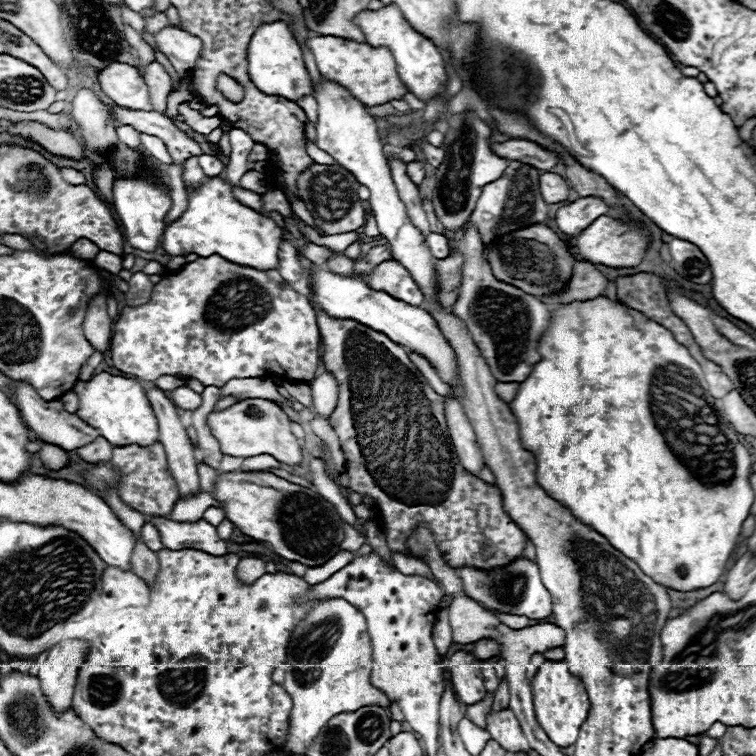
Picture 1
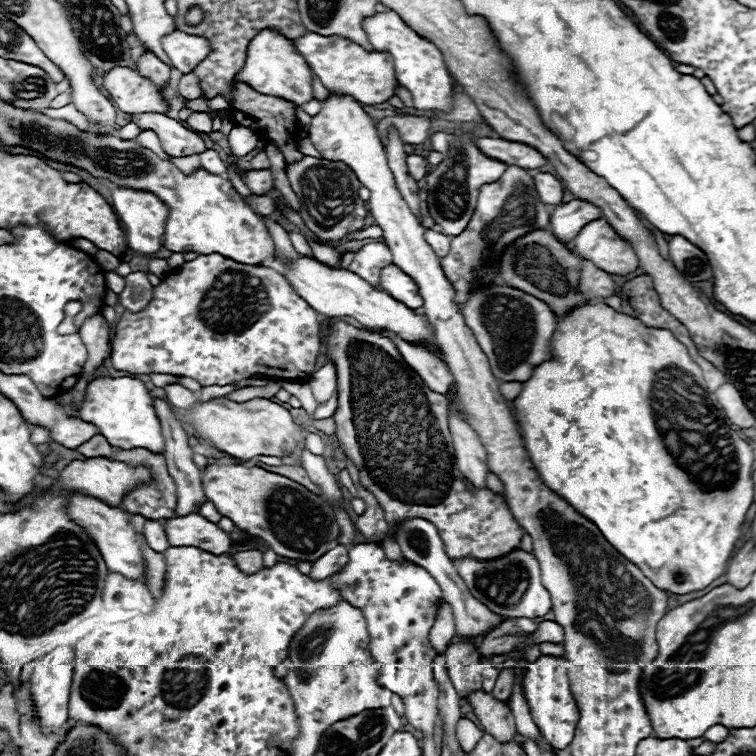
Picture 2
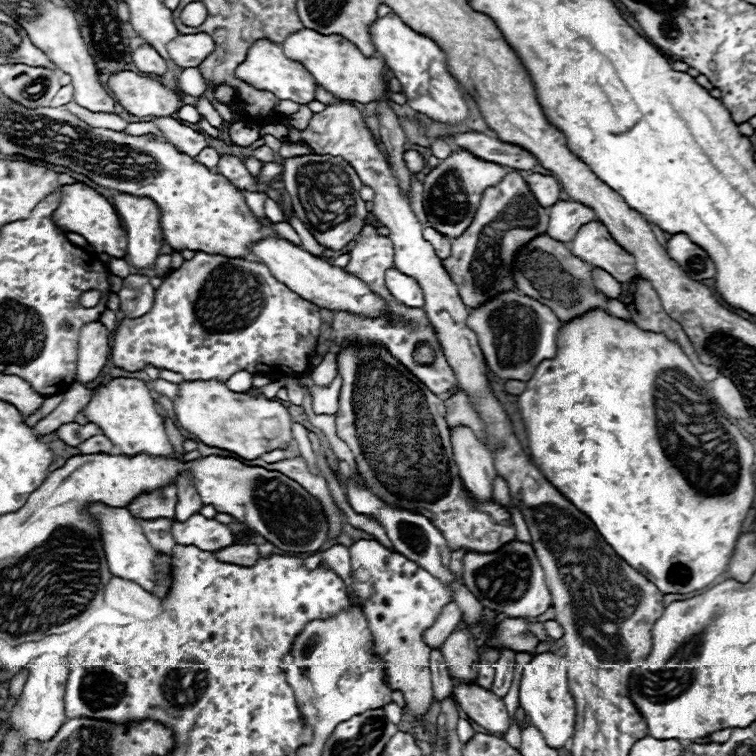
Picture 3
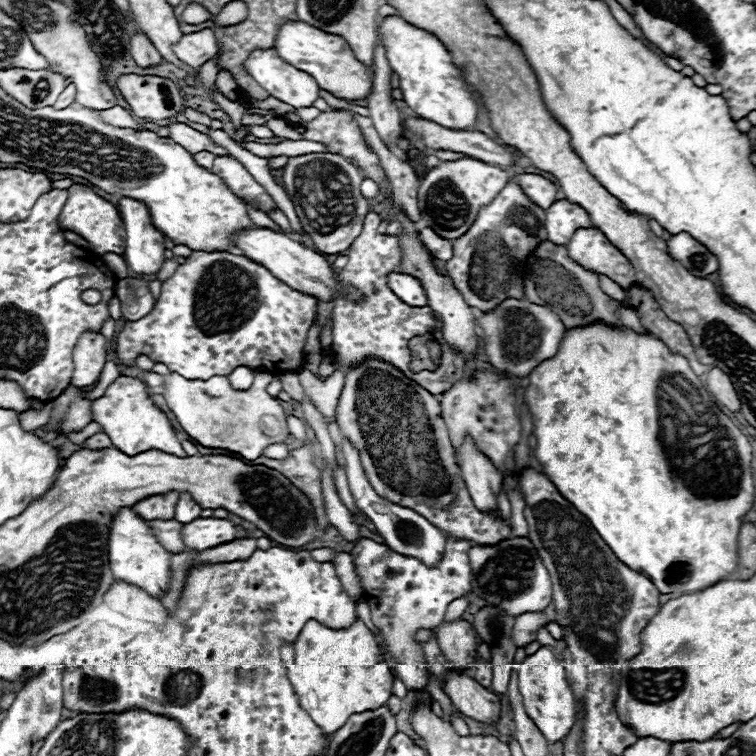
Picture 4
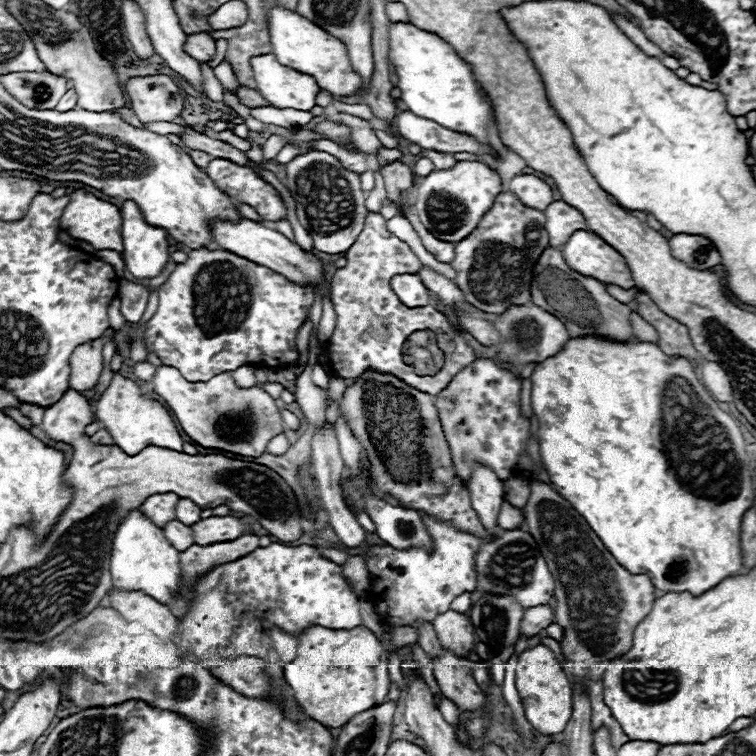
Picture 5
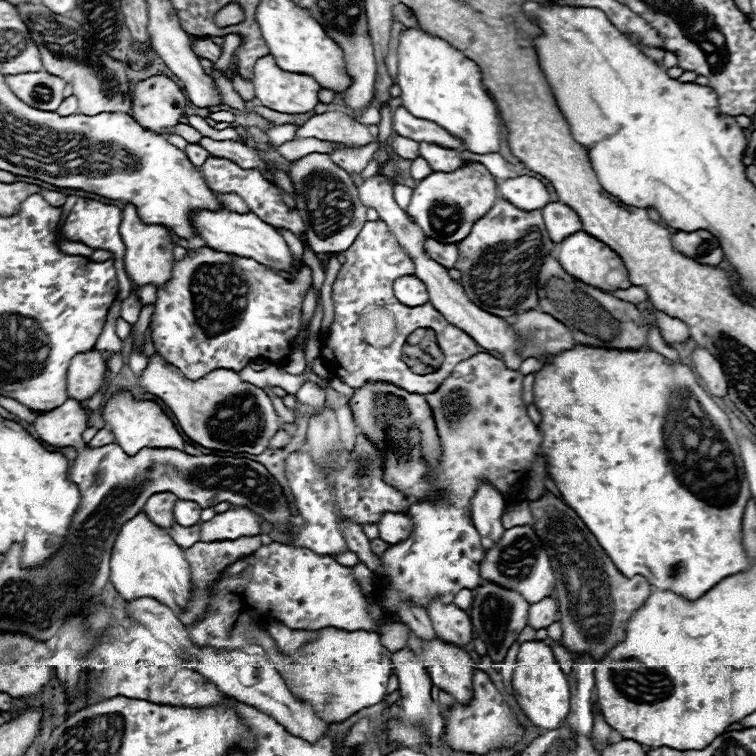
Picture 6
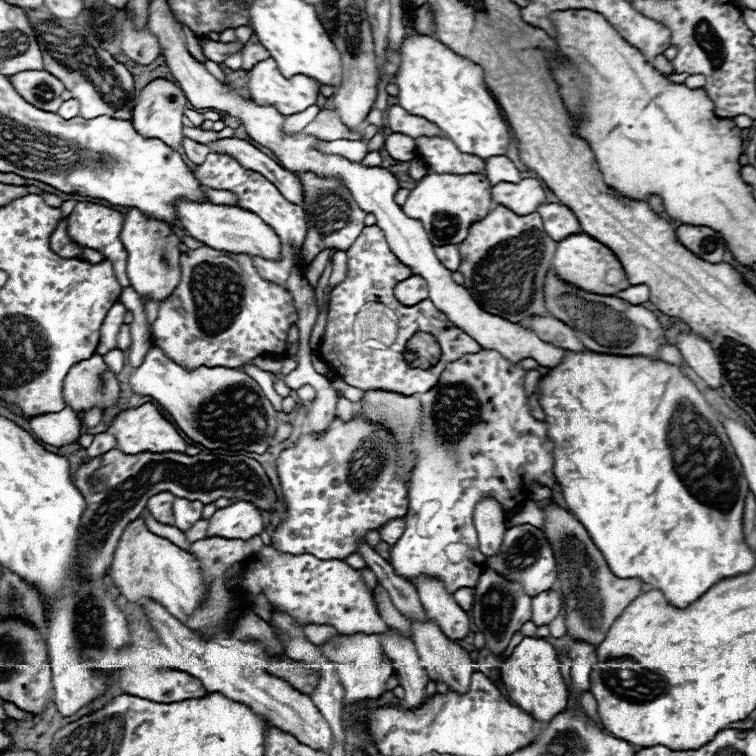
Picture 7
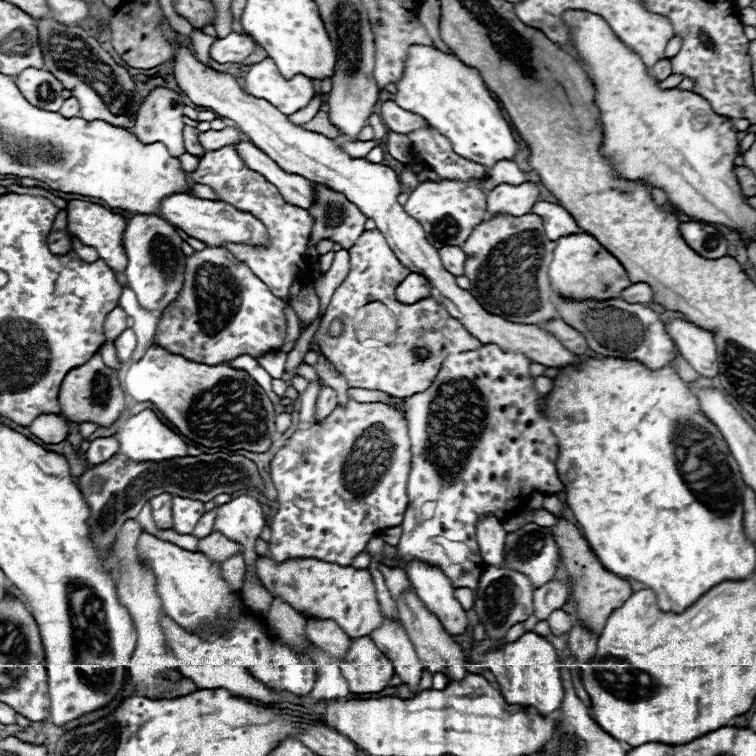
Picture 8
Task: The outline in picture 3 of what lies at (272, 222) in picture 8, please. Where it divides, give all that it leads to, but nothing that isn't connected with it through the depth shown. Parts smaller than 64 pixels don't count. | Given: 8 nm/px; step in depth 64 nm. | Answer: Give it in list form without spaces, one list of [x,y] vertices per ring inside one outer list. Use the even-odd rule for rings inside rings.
[[[222,154],[220,156],[220,162],[216,166],[216,172],[222,174],[224,178],[228,178],[230,184],[234,184],[240,192],[256,192],[256,182],[254,178],[250,176],[250,172],[246,170],[246,166],[236,158],[236,156],[228,156],[228,154]]]

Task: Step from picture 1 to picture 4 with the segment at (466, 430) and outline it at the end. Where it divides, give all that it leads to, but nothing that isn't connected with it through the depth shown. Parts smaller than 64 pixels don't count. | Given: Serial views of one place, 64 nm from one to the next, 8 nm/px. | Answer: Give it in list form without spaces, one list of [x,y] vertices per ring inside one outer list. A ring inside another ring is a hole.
[[[466,440],[462,444],[456,458],[474,506],[484,514],[496,512],[496,498],[502,490],[504,476],[496,470],[496,466],[492,466],[492,462],[488,462],[488,458],[484,458],[484,454],[476,450],[472,440]]]

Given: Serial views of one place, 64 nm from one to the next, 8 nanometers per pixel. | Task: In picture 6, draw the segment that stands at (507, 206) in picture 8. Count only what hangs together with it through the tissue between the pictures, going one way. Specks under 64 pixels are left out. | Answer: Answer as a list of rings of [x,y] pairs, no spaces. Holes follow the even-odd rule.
[[[518,176],[514,180],[506,180],[498,184],[498,194],[506,202],[510,202],[512,206],[524,212],[540,210],[550,202],[550,194],[546,186],[532,176]]]

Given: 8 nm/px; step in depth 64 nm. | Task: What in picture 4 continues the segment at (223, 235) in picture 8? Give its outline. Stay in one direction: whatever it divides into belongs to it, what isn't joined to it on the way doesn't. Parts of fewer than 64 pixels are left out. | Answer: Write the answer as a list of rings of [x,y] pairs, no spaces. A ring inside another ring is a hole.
[[[256,226],[256,228],[248,228],[248,230],[232,234],[232,244],[238,250],[242,250],[242,254],[246,258],[262,264],[272,274],[276,274],[276,278],[280,278],[282,282],[286,282],[294,290],[300,290],[304,294],[312,294],[318,300],[330,300],[336,294],[334,272],[332,272],[330,264],[326,262],[326,258],[322,254],[314,252],[312,248],[302,246],[300,242],[292,240],[290,236],[286,236],[282,232],[274,232],[270,228]]]

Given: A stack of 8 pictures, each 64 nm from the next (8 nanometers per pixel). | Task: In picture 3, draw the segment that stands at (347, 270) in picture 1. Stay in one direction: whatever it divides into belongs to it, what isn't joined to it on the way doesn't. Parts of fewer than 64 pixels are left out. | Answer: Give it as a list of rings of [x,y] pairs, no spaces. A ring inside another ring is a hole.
[[[290,216],[290,226],[296,230],[296,234],[300,236],[300,242],[302,242],[302,246],[308,250],[308,252],[312,252],[312,254],[316,254],[316,256],[322,256],[322,252],[324,252],[324,248],[312,238],[312,234],[308,234],[308,230],[306,230],[306,226],[296,218],[296,216]]]

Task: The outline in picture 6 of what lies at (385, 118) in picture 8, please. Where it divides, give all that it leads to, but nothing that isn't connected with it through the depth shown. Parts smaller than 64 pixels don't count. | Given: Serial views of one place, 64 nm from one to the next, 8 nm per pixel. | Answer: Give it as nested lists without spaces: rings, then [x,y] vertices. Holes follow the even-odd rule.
[[[402,106],[394,110],[392,130],[394,130],[394,134],[400,134],[404,138],[412,138],[416,142],[422,142],[422,140],[424,142],[436,142],[440,146],[448,146],[448,148],[460,150],[460,140],[458,138],[452,138],[444,128],[436,126],[434,122],[428,122],[428,120],[412,116]]]

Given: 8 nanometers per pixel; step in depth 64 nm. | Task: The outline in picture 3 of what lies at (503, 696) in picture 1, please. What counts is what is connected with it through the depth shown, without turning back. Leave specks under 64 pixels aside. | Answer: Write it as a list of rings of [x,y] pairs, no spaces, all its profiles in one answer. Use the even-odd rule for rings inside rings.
[[[498,648],[498,662],[494,664],[494,684],[490,688],[490,692],[494,692],[496,696],[506,696],[508,690],[510,690],[510,684],[512,684],[512,678],[514,678],[514,656],[516,652],[510,650],[510,648]]]

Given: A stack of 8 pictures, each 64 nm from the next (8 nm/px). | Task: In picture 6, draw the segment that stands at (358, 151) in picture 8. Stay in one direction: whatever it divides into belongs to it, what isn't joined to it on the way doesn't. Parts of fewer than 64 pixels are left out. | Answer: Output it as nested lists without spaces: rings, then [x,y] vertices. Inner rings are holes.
[[[306,138],[306,140],[298,140],[298,142],[286,142],[282,144],[278,150],[286,160],[296,160],[302,158],[306,154],[312,152],[320,152],[320,154],[330,154],[336,148],[360,148],[360,146],[346,146],[342,142],[326,142],[326,140],[316,140],[316,138]]]

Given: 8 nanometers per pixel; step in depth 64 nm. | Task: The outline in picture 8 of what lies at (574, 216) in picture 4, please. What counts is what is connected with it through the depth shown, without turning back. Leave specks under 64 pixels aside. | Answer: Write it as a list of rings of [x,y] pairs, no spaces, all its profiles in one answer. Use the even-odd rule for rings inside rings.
[[[540,200],[540,202],[536,202],[532,206],[532,214],[536,214],[536,216],[542,218],[546,236],[550,240],[558,240],[562,236],[578,234],[580,232],[580,226],[572,218],[572,214],[566,208],[562,208],[560,204],[552,204],[552,202]]]

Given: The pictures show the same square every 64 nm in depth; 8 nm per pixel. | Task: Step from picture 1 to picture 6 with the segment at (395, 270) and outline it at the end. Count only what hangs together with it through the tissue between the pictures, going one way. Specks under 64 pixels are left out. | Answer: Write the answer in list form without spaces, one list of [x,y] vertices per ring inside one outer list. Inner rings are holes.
[[[404,276],[394,282],[394,296],[404,304],[404,306],[420,306],[428,302],[428,292],[424,282],[416,276]]]

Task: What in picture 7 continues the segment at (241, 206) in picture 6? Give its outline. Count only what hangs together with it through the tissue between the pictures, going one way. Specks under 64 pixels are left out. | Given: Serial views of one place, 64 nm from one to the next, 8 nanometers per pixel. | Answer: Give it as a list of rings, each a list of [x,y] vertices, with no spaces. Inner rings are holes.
[[[204,188],[204,196],[214,202],[214,204],[236,204],[236,196],[226,192],[226,190],[212,190],[212,188]]]

